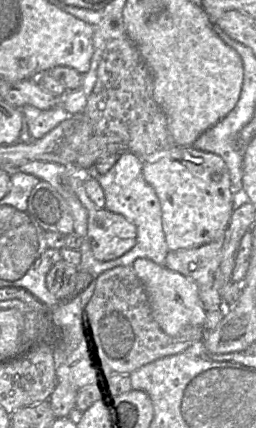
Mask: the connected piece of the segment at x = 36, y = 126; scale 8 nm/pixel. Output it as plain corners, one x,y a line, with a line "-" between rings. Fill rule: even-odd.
61,104
48,110
40,110
34,106
25,105
21,108
28,125
31,140
39,140
69,117
69,113

